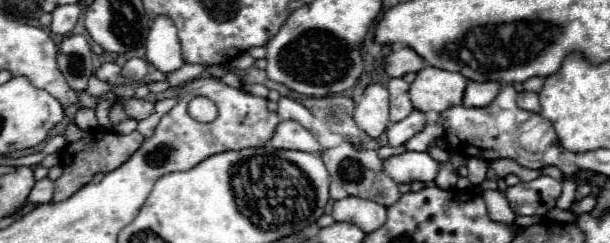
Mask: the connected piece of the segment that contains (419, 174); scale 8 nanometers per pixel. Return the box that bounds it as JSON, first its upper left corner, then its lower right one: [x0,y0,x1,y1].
[384,151,440,183]

